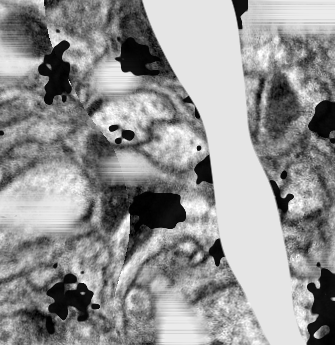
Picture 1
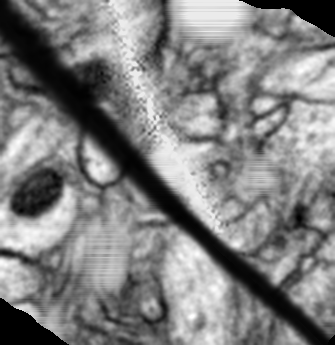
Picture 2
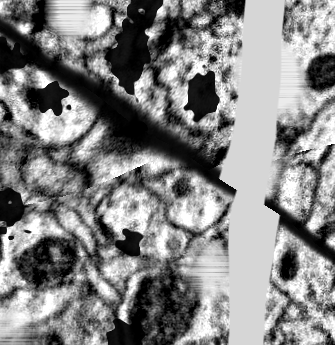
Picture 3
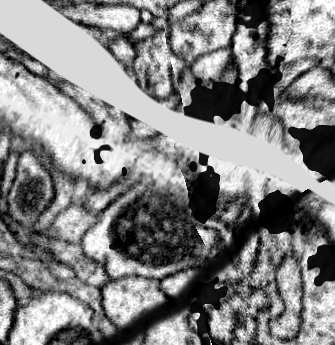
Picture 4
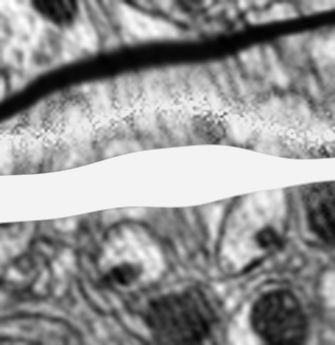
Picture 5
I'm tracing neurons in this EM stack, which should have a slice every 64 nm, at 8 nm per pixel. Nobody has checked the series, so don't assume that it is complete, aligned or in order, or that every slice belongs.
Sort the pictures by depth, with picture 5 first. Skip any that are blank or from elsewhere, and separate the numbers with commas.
5, 3, 1, 2, 4

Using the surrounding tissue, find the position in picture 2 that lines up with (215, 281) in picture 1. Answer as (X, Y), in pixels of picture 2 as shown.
(251, 157)

